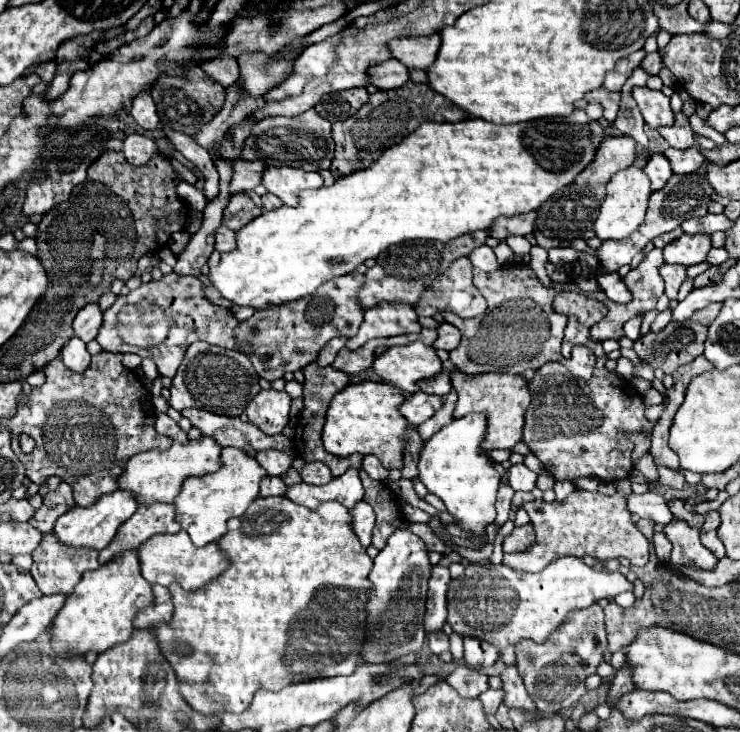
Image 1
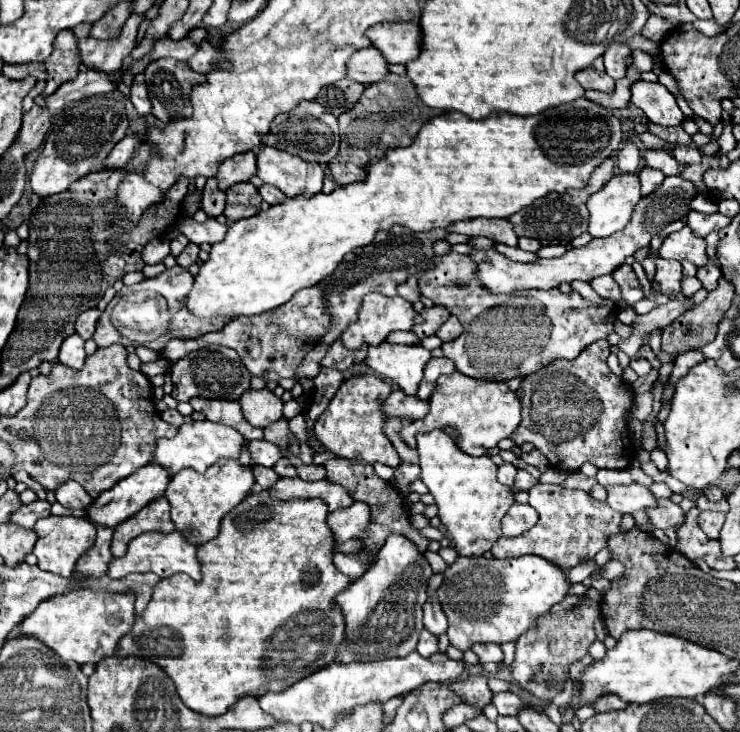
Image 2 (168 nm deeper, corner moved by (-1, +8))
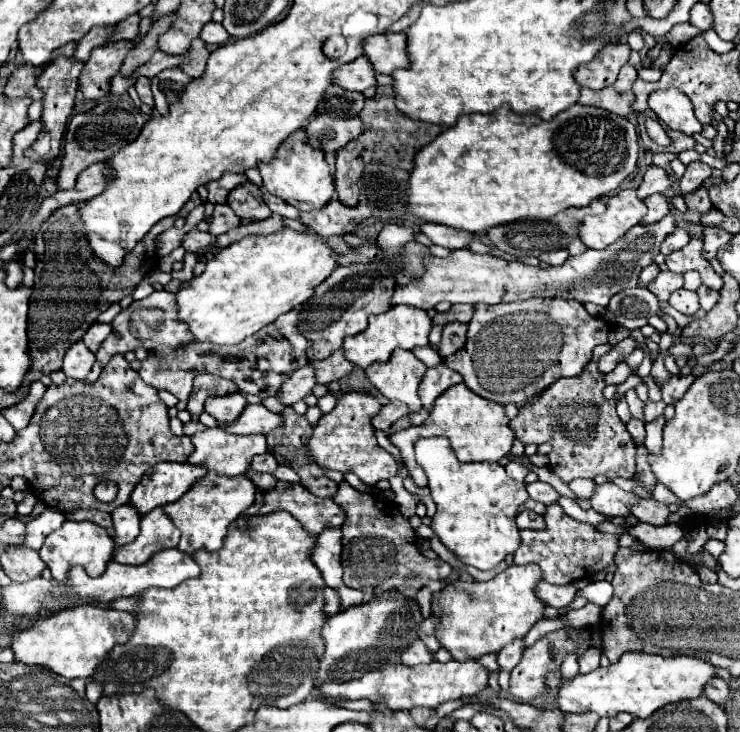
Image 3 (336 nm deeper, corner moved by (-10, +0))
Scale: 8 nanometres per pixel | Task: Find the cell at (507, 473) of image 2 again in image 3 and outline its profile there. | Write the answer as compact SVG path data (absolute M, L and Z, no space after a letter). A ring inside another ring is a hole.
M516 459L516 461L510 461L510 463L506 465L506 473L508 473L512 479L516 479L516 481L524 481L524 477L530 473L530 469L528 469L520 459Z

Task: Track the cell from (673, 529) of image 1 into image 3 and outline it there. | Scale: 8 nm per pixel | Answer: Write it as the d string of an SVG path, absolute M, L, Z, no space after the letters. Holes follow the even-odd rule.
M642 499L636 505L632 505L632 515L638 517L642 523L652 525L664 525L670 509L664 503L658 503L656 499Z

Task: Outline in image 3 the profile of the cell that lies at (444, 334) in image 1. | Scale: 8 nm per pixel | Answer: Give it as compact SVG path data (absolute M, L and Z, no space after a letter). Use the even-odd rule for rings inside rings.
M446 323L444 335L438 345L440 357L448 357L466 343L466 323Z

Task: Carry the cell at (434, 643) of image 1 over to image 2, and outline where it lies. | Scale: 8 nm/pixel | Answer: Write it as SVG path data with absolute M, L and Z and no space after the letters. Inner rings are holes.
M427 629L421 631L421 637L419 637L419 643L417 643L417 651L423 655L423 657L429 657L433 653L439 651L439 645L437 645L437 637L433 633L429 633Z

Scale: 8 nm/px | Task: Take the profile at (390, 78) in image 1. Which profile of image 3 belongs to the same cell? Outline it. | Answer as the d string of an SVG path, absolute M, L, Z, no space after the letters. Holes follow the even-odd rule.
M358 57L350 63L340 65L334 73L332 73L332 85L340 85L348 91L364 91L366 87L376 85L376 73L372 71L372 65L368 63L368 59Z

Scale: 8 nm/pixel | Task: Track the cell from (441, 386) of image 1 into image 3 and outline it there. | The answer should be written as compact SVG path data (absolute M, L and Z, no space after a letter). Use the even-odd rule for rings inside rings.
M440 363L438 367L432 367L426 371L426 375L420 381L420 399L422 399L422 407L424 409L432 409L432 403L436 401L438 395L442 395L446 389L450 389L452 385L462 383L460 373L454 373L452 369L448 369L444 363Z

